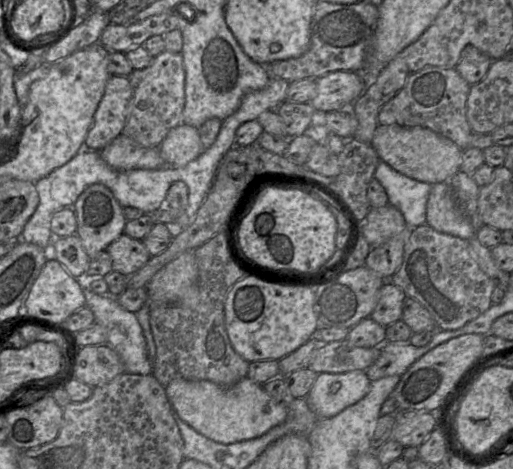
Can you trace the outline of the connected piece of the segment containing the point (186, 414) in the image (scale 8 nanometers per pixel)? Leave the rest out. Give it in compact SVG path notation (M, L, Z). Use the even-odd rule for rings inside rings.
M245 377L230 387L222 387L210 381L175 379L166 387L167 399L179 418L203 436L222 444L232 444L262 436L271 428L282 424L287 417L286 402L278 402L269 396L262 385Z

